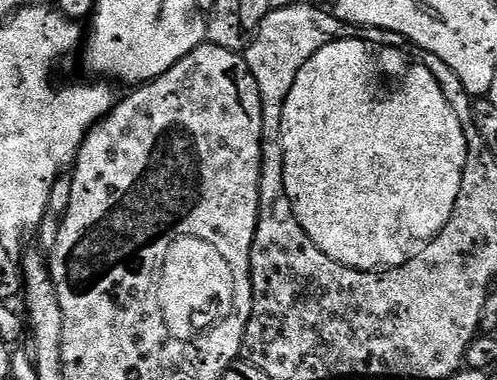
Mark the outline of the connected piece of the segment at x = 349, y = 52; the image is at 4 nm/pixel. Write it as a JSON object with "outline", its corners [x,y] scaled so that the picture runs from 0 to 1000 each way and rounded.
{"outline":[[[734,103],[670,105],[654,116],[596,195],[596,216],[588,216],[588,237],[579,237],[579,258],[571,268],[567,303],[567,382],[571,384],[571,500],[584,539],[598,568],[604,595],[676,689],[726,716],[803,705],[821,692],[837,668],[855,658],[859,642],[879,621],[881,608],[901,584],[918,537],[918,516],[926,503],[928,458],[934,455],[936,416],[942,384],[936,374],[934,342],[926,318],[893,258],[885,218],[871,203],[859,171],[851,179],[817,179],[827,155],[819,139],[801,126],[769,126],[763,137],[744,137]]]}

